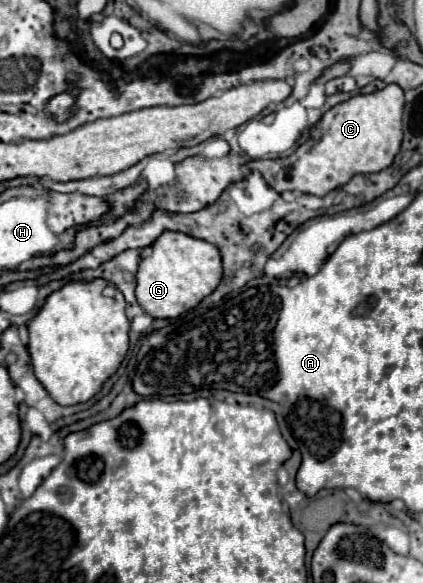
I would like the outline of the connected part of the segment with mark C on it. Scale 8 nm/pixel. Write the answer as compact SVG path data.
M387 85L381 91L369 93L369 95L353 95L351 99L331 107L323 113L323 117L309 129L309 139L289 157L283 159L255 159L249 161L247 169L259 169L267 185L271 185L277 193L283 191L301 191L309 195L327 195L329 191L345 185L353 175L357 173L377 173L381 169L387 169L393 163L393 157L399 153L403 141L403 111L405 97L403 89L399 85Z

